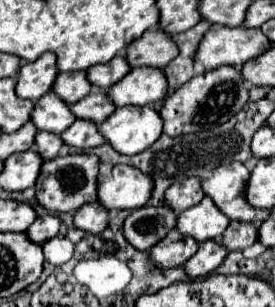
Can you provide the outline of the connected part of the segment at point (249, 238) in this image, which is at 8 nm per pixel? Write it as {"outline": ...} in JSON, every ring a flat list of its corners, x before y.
{"outline":[[231,222,223,232,223,246,229,250,243,250,257,242,259,226,251,222]]}

